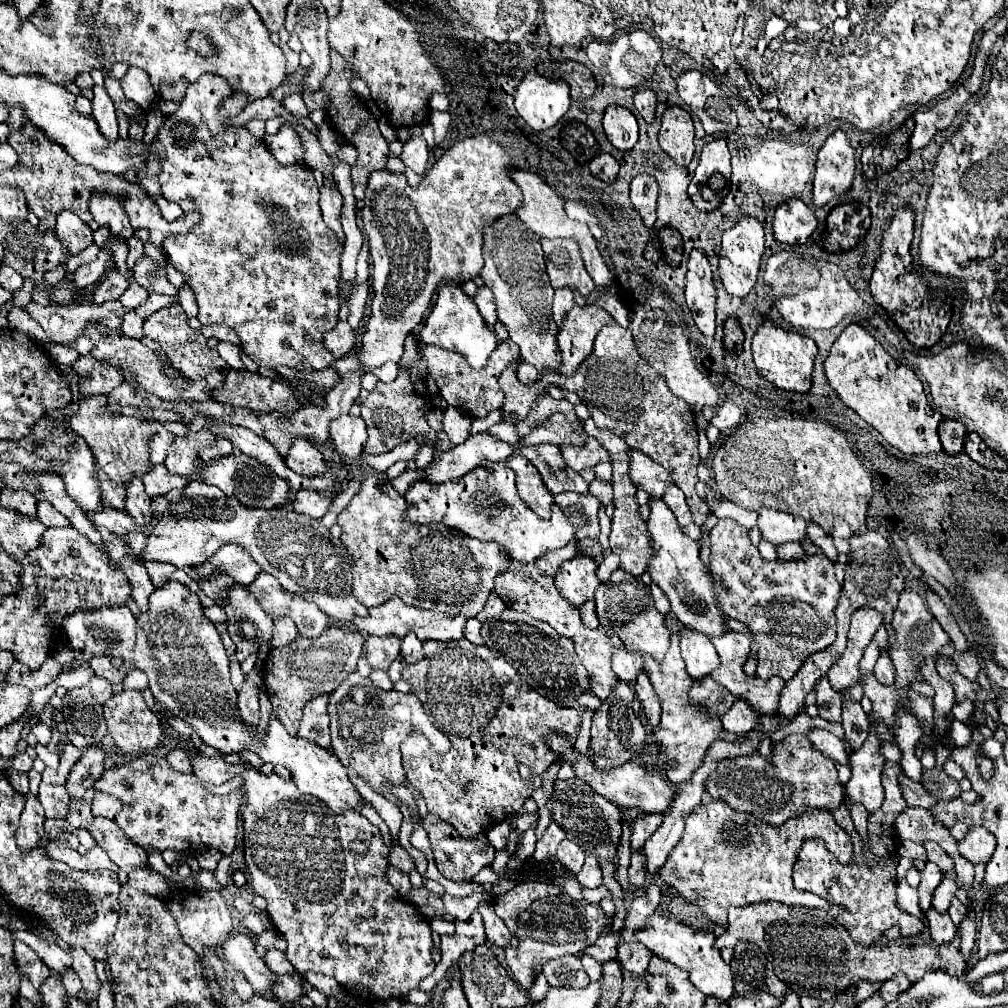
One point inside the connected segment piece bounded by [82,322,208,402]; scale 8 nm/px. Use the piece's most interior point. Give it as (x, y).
(130, 356)

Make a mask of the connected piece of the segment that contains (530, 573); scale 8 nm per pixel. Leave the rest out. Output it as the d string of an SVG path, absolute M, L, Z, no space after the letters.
M573 540L563 548L547 551L534 563L524 565L521 562L512 560L510 561L508 572L496 576L496 588L494 588L494 592L506 602L506 606L510 606L510 608L514 608L518 612L526 612L526 614L530 614L536 620L544 620L558 634L568 636L574 642L574 648L576 648L576 654L578 654L580 662L592 674L592 690L594 690L594 694L600 700L604 700L604 698L608 698L610 690L618 684L618 678L612 672L612 652L614 652L612 640L610 640L608 632L602 630L602 626L596 629L586 628L580 622L580 610L576 606L568 604L560 596L558 588L554 586L554 576L556 576L560 564L566 562L566 560L570 560L570 558L574 558L576 555L577 544Z

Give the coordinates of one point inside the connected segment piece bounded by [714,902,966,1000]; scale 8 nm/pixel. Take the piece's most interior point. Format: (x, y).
(814, 956)

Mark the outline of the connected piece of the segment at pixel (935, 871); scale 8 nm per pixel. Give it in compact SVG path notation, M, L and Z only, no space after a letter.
M928 862L926 868L920 872L920 878L922 880L920 880L920 886L918 886L918 896L920 896L920 902L918 904L920 904L920 910L926 912L930 908L932 894L936 890L936 886L942 882L944 874L942 874L942 870L936 864Z

